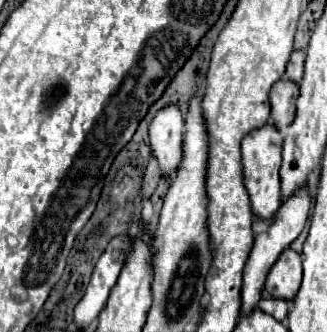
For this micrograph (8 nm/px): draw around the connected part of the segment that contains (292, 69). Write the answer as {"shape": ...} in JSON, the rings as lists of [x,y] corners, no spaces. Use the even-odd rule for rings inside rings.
{"shape":[[[293,51],[291,59],[287,63],[287,71],[285,71],[283,79],[299,83],[301,77],[303,77],[303,65],[305,65],[305,51]]]}

